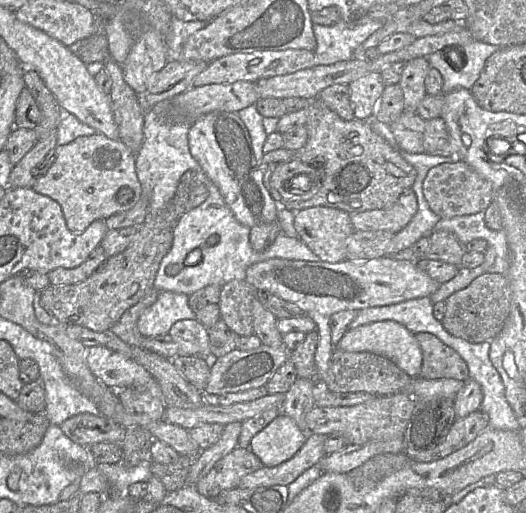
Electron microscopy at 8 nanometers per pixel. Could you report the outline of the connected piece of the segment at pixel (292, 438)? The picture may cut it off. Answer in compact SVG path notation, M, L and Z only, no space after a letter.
M281 412L252 438L250 449L265 467L275 467L291 459L306 440L307 432Z

